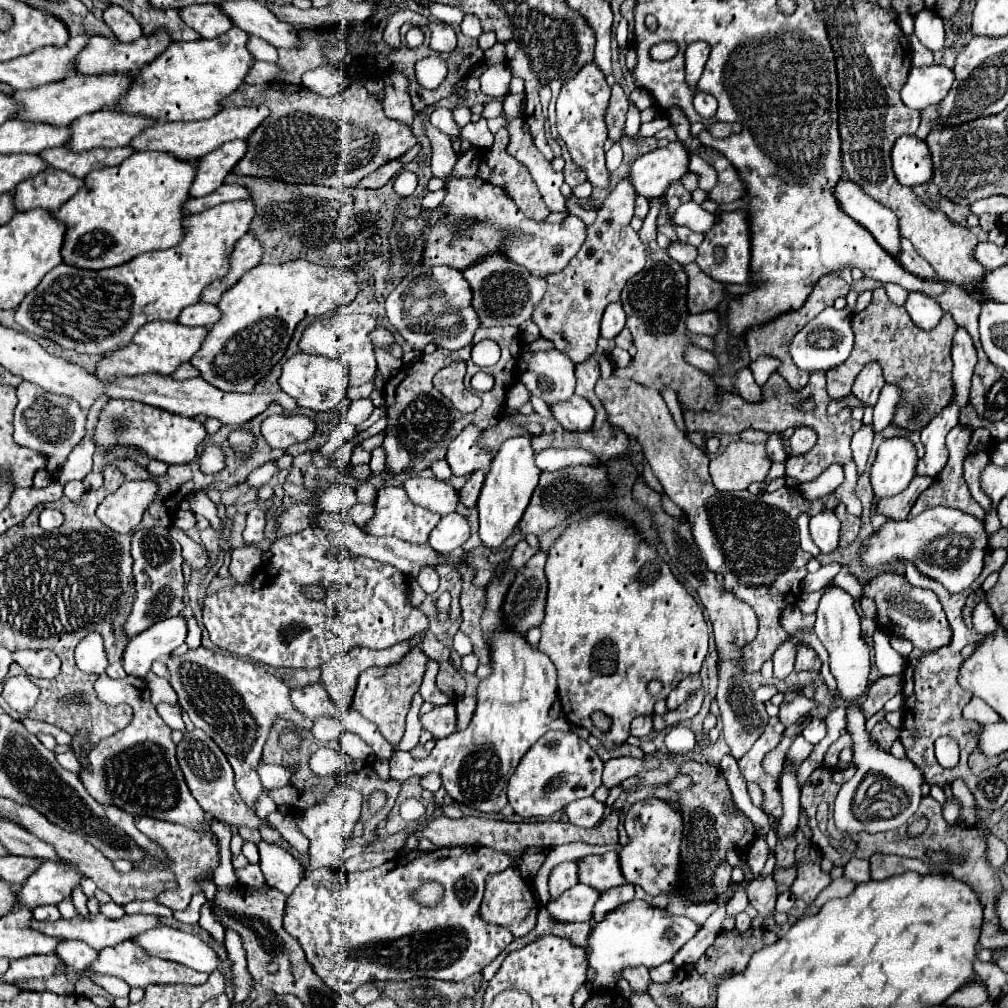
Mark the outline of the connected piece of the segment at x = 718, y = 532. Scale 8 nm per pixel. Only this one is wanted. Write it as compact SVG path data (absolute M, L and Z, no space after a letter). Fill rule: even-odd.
M612 376L598 380L596 394L606 408L608 422L630 432L640 440L640 444L644 444L646 462L662 482L670 500L682 508L708 568L722 574L726 588L754 608L760 620L760 630L756 640L743 648L740 667L746 673L760 672L766 660L772 658L774 650L788 638L780 626L780 612L792 600L794 580L798 592L800 580L806 576L806 562L812 558L800 548L796 518L802 512L808 516L820 514L826 508L824 502L808 502L796 488L787 486L774 494L764 492L762 496L754 496L748 490L718 492L708 472L708 456L692 446L684 438L684 432L676 428L658 390L646 388L634 380Z

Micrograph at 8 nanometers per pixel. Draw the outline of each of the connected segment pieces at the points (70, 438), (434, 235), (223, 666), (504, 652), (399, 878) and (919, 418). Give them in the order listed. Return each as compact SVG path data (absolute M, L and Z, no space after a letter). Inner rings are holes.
M22 382L18 386L18 406L14 412L14 440L38 454L46 456L46 470L50 476L64 466L70 450L80 444L86 434L86 412L68 396L56 396L36 388L32 382Z
M428 122L424 128L426 136L432 142L432 174L444 180L446 198L434 212L430 212L430 220L422 230L422 264L446 264L464 272L468 266L480 262L482 258L500 252L510 262L524 266L532 276L546 278L552 272L560 272L572 260L572 256L576 256L586 239L586 226L580 218L569 214L560 224L536 222L532 218L526 218L500 186L488 184L476 176L454 178L452 168L458 156L452 150L448 136Z
M200 646L198 650L188 650L182 656L170 656L166 666L182 710L190 716L196 728L204 730L222 748L234 768L240 796L250 808L254 808L256 798L264 790L256 770L274 720L282 718L296 730L310 730L314 722L296 712L290 702L290 690L280 678L266 672L264 666L252 664L238 656Z
M520 542L516 546L516 550L512 552L512 558L508 560L510 570L502 578L492 578L492 582L488 586L488 594L486 594L488 602L486 602L484 616L482 616L482 630L484 630L484 638L492 644L492 674L486 680L482 680L478 686L478 706L476 706L476 714L474 714L470 726L444 740L436 740L436 746L432 748L432 752L422 760L416 760L410 752L396 752L396 758L390 762L390 774L394 780L406 780L410 776L436 772L442 776L442 786L446 788L448 796L454 802L470 806L484 814L494 814L494 812L500 812L508 804L506 796L500 796L500 794L506 790L508 778L514 774L516 766L520 764L522 756L532 748L532 744L549 730L563 732L572 730L573 726L566 717L553 719L548 715L552 702L556 700L556 688L558 688L554 664L550 662L548 656L530 648L526 638L508 630L502 624L502 614L500 614L502 598L508 588L508 580L512 580L512 572L516 572L516 568L520 568L520 564L526 564L530 560L530 556L538 551L540 551L540 547L532 548L528 546L528 542Z
M484 846L436 848L432 852L408 852L406 856L390 860L380 868L356 874L348 874L344 870L312 872L312 876L302 880L288 896L284 930L300 942L308 964L316 970L316 974L320 974L322 982L338 994L354 994L366 982L402 982L410 978L460 982L474 972L480 972L514 940L510 930L488 924L480 918L486 876L512 866L522 872L524 880L534 880L546 856L548 852L542 848L526 848L518 858ZM424 882L438 882L444 888L444 898L436 906L424 906L412 898L412 892Z
M876 288L874 290L874 298L872 304L860 312L854 314L854 332L856 332L856 348L852 350L852 356L844 362L844 366L840 366L834 372L828 372L828 394L832 400L844 398L850 394L850 384L854 382L856 374L864 368L866 362L876 360L880 362L882 370L884 370L884 378L888 384L896 384L902 390L900 402L896 404L896 412L892 418L892 424L898 428L906 428L910 432L920 432L922 428L928 426L928 422L942 412L942 408L946 408L952 398L954 398L954 384L952 384L952 358L950 358L950 346L952 346L952 336L956 332L956 322L952 320L952 316L944 314L940 324L932 330L932 332L924 332L920 328L916 328L916 324L912 324L906 308L896 306L888 296L884 288Z

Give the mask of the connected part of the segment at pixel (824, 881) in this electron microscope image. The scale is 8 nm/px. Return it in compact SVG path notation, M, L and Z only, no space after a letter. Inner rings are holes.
M810 862L810 864L800 864L798 866L798 876L796 882L792 884L792 894L800 900L804 900L806 904L814 904L816 896L832 882L828 872L820 870L818 862Z

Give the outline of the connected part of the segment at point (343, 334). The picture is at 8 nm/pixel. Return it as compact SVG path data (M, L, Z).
M364 314L352 316L330 316L314 320L300 338L300 350L306 354L318 354L326 358L340 358L350 366L350 386L362 386L376 376L376 360L374 348L368 334L376 328L376 320Z

